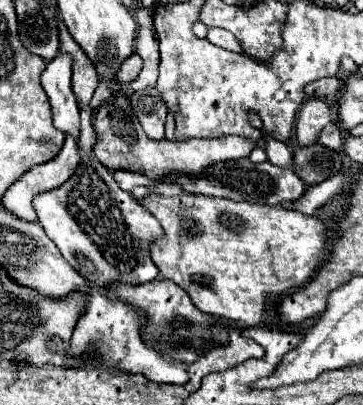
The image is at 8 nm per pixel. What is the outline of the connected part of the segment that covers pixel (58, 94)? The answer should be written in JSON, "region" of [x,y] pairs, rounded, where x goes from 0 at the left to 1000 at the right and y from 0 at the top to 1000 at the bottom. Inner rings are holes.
{"region":[[[163,131],[129,156],[113,180],[113,210],[135,235],[146,269],[146,304],[163,323],[212,333],[218,328],[218,264],[196,220],[196,165],[201,146],[185,131]]]}

